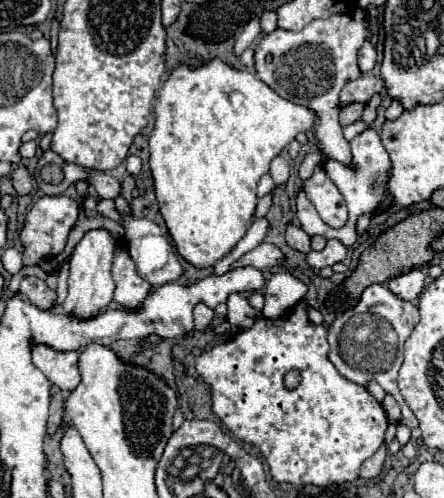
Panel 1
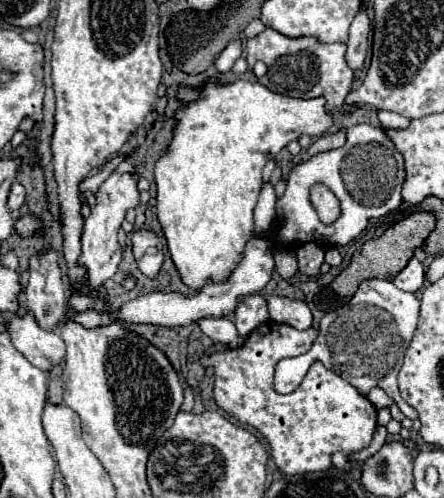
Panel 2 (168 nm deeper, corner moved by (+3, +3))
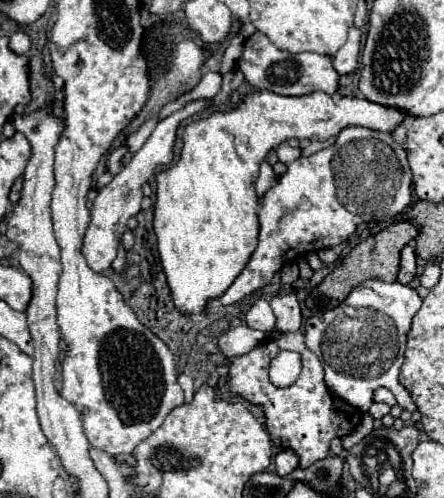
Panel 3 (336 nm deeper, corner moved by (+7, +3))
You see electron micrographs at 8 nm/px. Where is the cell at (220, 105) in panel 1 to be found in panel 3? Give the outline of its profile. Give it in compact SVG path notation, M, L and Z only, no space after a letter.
M251 91L243 101L231 111L215 111L205 119L185 125L183 151L175 165L157 173L157 201L155 201L155 235L159 241L159 257L163 271L167 275L169 289L177 309L183 313L201 313L207 299L219 297L235 281L235 277L247 265L251 253L257 247L257 195L255 181L259 175L259 165L265 161L267 153L279 147L283 141L295 139L317 139L325 141L339 135L341 129L349 125L361 125L377 131L393 131L405 113L399 109L389 109L359 97L329 97L327 93L315 91L303 97L283 97L271 91Z

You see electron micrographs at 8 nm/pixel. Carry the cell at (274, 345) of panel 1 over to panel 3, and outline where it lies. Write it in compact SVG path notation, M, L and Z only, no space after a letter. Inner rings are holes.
M303 331L281 333L279 337L267 337L263 343L259 343L249 353L245 353L241 357L233 357L229 361L227 387L233 395L243 397L245 401L249 401L257 407L261 405L263 415L265 415L267 433L271 435L273 443L279 449L291 449L299 457L301 469L307 469L309 465L313 465L319 459L325 459L329 455L331 441L335 437L351 435L351 431L361 423L361 417L363 417L363 413L359 409L347 405L345 401L341 401L339 397L335 397L329 391L329 387L325 385L323 365L317 359L317 355L305 347ZM283 349L301 353L303 369L301 369L299 379L291 387L277 389L269 383L267 373L269 373L271 359Z

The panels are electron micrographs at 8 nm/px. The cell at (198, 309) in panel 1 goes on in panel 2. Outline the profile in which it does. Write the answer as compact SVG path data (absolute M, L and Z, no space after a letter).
M215 317L201 319L199 327L215 343L223 343L223 345L229 345L229 347L239 347L239 345L245 343L245 337L237 333L235 323L229 321L229 319L225 319L225 317L223 319L215 319Z

